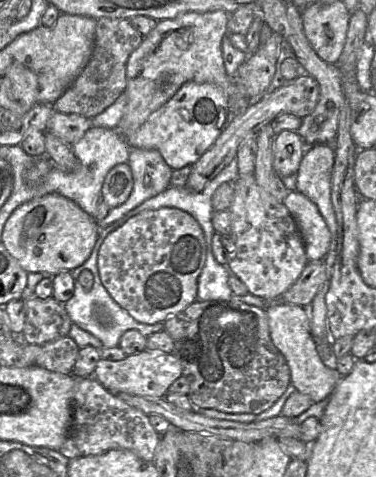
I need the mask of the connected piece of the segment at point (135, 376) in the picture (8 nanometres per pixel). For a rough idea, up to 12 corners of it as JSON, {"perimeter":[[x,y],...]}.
{"perimeter":[[173,353],[100,358],[93,377],[109,392],[162,397],[182,375]]}

